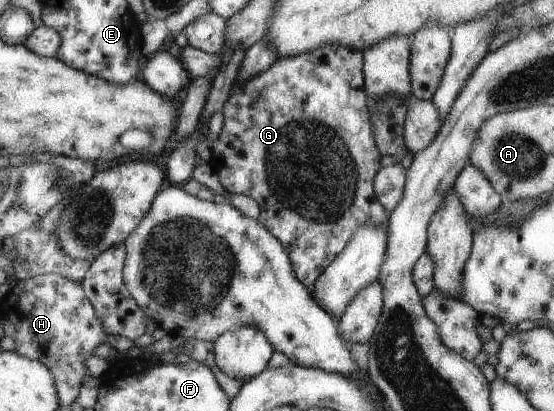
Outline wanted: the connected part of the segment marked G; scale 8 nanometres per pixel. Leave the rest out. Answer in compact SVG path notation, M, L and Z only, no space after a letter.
M319 46L305 54L279 58L279 60L274 60L269 68L265 68L259 74L254 74L249 80L241 80L241 82L235 80L231 85L229 96L221 110L224 123L219 135L211 144L210 158L207 163L217 175L219 184L223 186L225 192L243 194L257 202L260 212L256 221L284 246L295 278L305 287L313 285L322 270L325 270L325 267L345 248L345 244L353 238L353 233L359 226L369 222L385 224L388 220L388 212L374 197L372 180L379 170L380 154L373 142L371 122L369 122L369 112L367 112L368 98L363 85L362 56L359 52L349 52L347 46Z

